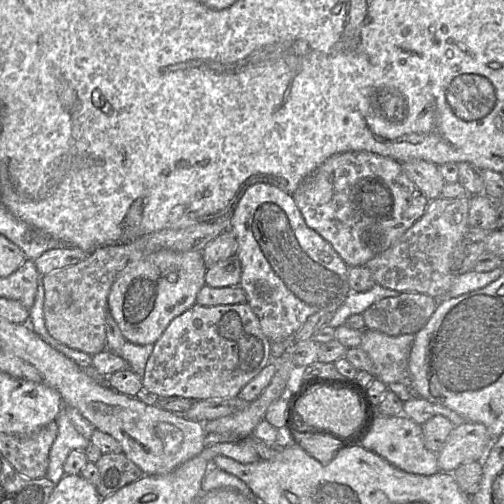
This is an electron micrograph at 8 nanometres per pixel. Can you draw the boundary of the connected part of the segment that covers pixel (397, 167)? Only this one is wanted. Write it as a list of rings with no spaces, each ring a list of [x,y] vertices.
[[[367,151],[326,159],[292,193],[308,227],[328,241],[349,267],[365,266],[424,214],[428,198],[407,176],[402,163]]]

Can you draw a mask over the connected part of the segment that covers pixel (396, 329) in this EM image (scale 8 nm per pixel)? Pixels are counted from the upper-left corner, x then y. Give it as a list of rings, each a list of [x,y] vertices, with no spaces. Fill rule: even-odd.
[[[401,292],[367,308],[362,316],[366,328],[390,336],[417,333],[430,319],[438,300],[423,293]]]

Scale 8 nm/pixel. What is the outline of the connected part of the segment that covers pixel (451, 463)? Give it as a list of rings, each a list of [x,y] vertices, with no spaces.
[[[464,422],[453,428],[449,434],[443,449],[437,454],[439,470],[453,472],[460,465],[477,461],[483,466],[486,462],[492,444],[496,440],[482,423]]]

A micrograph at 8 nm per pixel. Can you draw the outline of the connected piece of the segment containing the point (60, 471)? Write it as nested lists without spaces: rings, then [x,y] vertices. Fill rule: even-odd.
[[[65,407],[56,418],[58,434],[49,453],[46,477],[55,485],[65,475],[64,463],[73,450],[85,451],[90,441],[82,436],[72,424]]]

